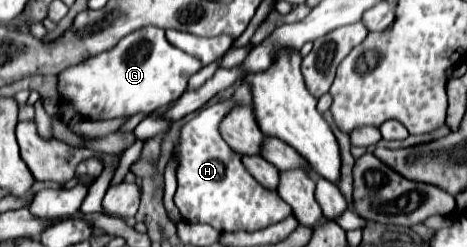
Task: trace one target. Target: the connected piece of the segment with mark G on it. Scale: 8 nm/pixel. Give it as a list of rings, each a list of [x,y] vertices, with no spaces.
[[[144,27],[126,35],[102,55],[60,71],[58,93],[60,101],[68,101],[80,117],[90,121],[132,117],[136,113],[152,113],[176,101],[186,91],[188,79],[202,67],[198,59],[172,47],[164,37],[164,29]]]

